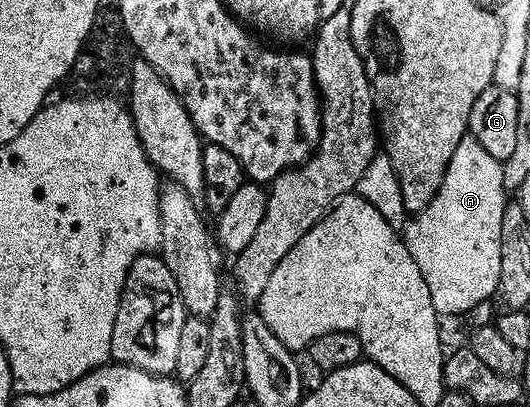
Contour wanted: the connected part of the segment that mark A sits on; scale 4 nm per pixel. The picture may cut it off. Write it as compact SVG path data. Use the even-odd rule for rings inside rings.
M467 136L460 148L456 148L456 156L452 156L452 164L444 176L444 184L436 200L432 200L432 204L428 204L422 214L411 217L404 231L408 252L412 252L412 260L416 260L428 284L428 292L432 292L432 304L440 316L465 316L476 304L493 299L498 294L502 229L507 205L508 191L503 163L492 160L492 156L484 152L484 148L480 148L474 138Z

